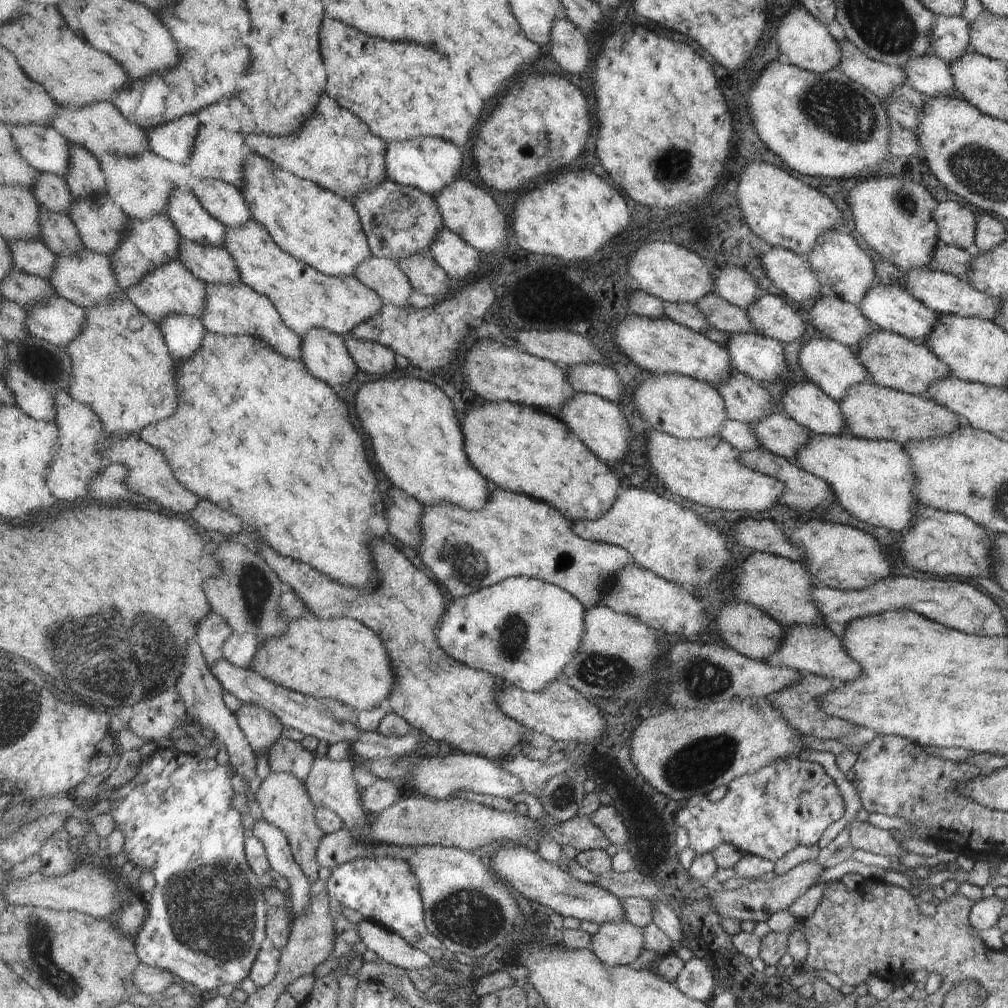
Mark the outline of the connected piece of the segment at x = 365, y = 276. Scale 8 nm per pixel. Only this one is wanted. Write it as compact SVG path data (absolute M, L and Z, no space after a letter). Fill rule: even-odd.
M373 254L356 269L356 278L379 293L384 302L407 308L412 284L397 261Z

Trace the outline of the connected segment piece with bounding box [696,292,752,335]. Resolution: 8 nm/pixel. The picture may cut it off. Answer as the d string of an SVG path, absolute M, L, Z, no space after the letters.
M712 292L700 296L696 302L697 310L706 318L709 326L728 334L752 332L746 314L726 300L719 298Z

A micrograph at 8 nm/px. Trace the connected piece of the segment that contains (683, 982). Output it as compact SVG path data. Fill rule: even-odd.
M697 957L691 958L674 982L688 997L707 1003L715 994L715 986L707 965Z

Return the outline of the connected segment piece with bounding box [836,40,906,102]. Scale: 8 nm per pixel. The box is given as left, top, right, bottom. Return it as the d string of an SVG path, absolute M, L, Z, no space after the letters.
M847 40L837 41L840 56L836 66L848 80L852 80L872 92L879 100L886 99L895 85L905 83L902 70L863 54Z

